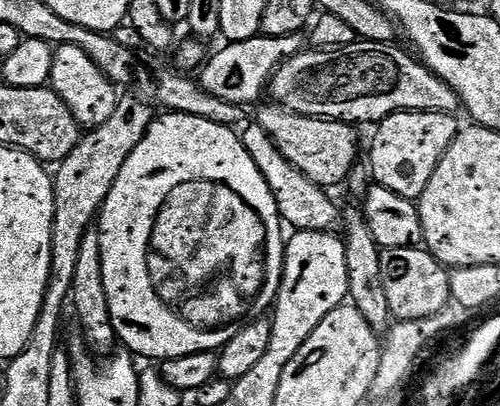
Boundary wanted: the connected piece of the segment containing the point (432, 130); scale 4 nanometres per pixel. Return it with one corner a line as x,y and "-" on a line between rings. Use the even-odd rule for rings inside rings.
402,110
384,118
374,127
375,135
371,138
370,177
397,196
417,200
461,129
455,120
452,115
432,110

